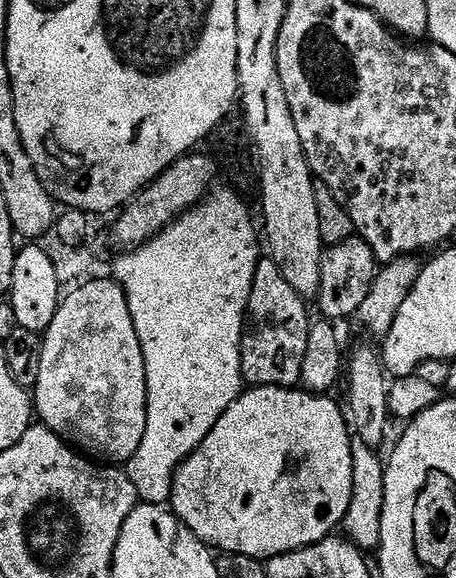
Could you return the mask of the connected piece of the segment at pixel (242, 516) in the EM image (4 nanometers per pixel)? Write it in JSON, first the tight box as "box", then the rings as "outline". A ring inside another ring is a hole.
{"box":[171,386,355,561],"outline":[[[250,386],[248,389],[242,390],[241,396],[226,409],[223,417],[219,417],[219,421],[215,421],[215,429],[211,429],[211,433],[207,433],[207,437],[201,442],[199,449],[195,449],[195,453],[186,457],[181,463],[181,468],[175,473],[171,500],[173,514],[183,521],[183,525],[187,525],[187,529],[191,529],[191,533],[195,533],[195,537],[203,540],[206,547],[216,549],[226,555],[242,555],[262,561],[274,559],[277,555],[291,553],[330,538],[342,526],[348,509],[351,508],[352,487],[355,485],[355,480],[352,469],[354,436],[351,434],[351,427],[347,422],[347,415],[342,404],[340,407],[335,400],[329,398],[333,397],[325,393],[314,393],[308,389],[287,387]]]}

